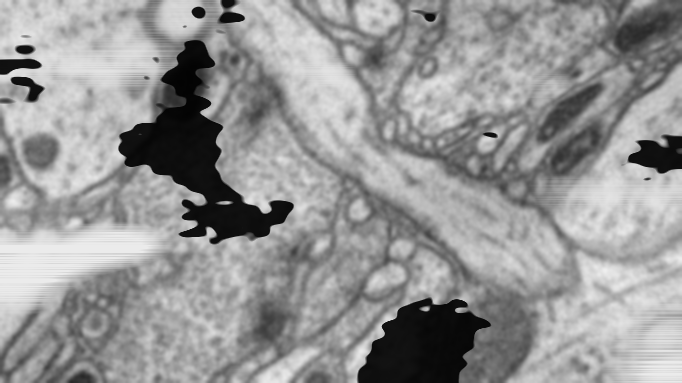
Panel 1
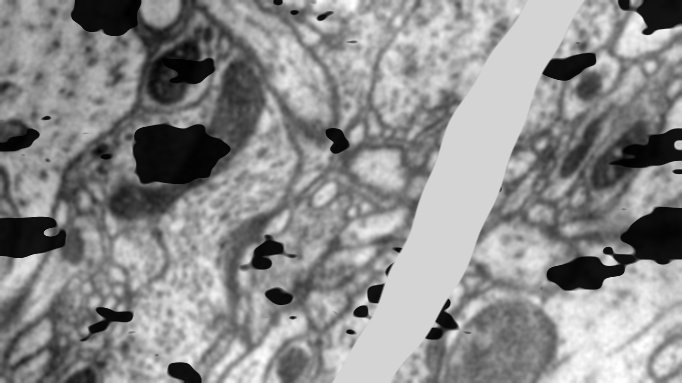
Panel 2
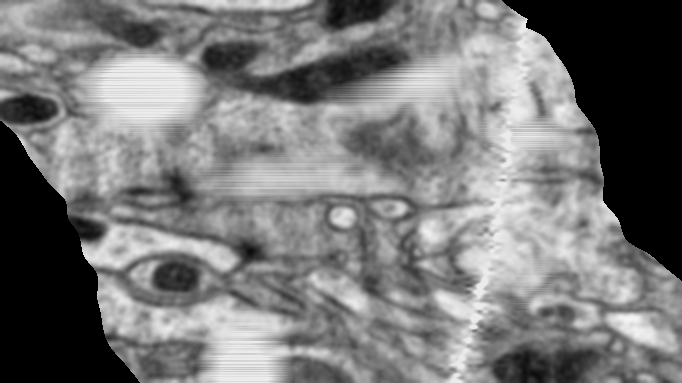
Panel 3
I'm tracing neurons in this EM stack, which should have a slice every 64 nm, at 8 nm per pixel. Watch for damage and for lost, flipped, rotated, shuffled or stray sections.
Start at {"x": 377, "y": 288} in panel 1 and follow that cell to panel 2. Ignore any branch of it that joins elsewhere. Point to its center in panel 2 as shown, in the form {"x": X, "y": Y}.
{"x": 353, "y": 258}

